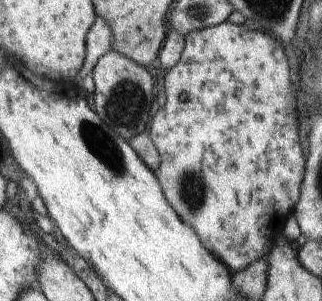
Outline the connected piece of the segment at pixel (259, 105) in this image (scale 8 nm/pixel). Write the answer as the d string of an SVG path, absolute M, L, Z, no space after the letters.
M225 21L214 27L191 31L189 35L185 35L185 49L183 49L181 59L175 67L168 70L163 81L167 103L157 111L151 121L151 127L149 127L151 129L148 133L149 138L153 141L160 156L160 167L157 167L154 175L160 184L165 199L167 199L167 203L177 211L177 215L189 227L195 229L203 247L215 259L219 259L227 267L230 274L243 271L253 261L266 257L270 253L275 239L282 234L285 223L292 215L295 203L301 195L301 181L305 176L306 161L299 142L299 121L292 89L294 67L290 57L285 57L283 51L285 51L285 47L273 35L261 29L251 31L244 24L236 25Z

